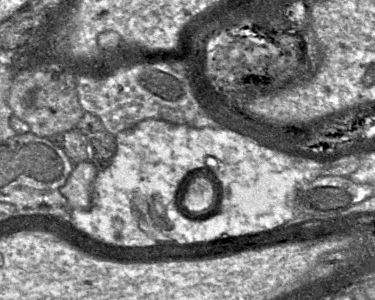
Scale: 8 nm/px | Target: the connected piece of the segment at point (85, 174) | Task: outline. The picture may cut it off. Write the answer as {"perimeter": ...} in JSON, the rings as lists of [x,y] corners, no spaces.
{"perimeter":[[[91,161],[74,164],[73,170],[59,193],[66,199],[66,206],[72,209],[87,208],[92,200],[92,185],[100,167]]]}

